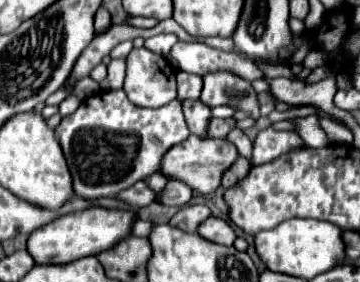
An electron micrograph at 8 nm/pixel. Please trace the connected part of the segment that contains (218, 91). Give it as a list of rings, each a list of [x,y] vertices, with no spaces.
[[[225,71],[203,77],[201,101],[211,109],[217,105],[239,105],[241,111],[249,111],[253,119],[259,119],[257,93],[253,91],[251,83]]]

